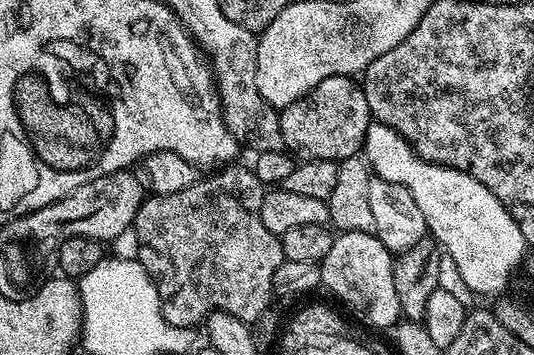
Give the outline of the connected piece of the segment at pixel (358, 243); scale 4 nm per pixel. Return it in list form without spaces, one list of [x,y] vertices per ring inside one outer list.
[[[339,233],[329,255],[319,265],[322,288],[340,297],[351,309],[356,309],[371,325],[384,331],[399,324],[401,312],[394,287],[393,253],[375,233]]]

